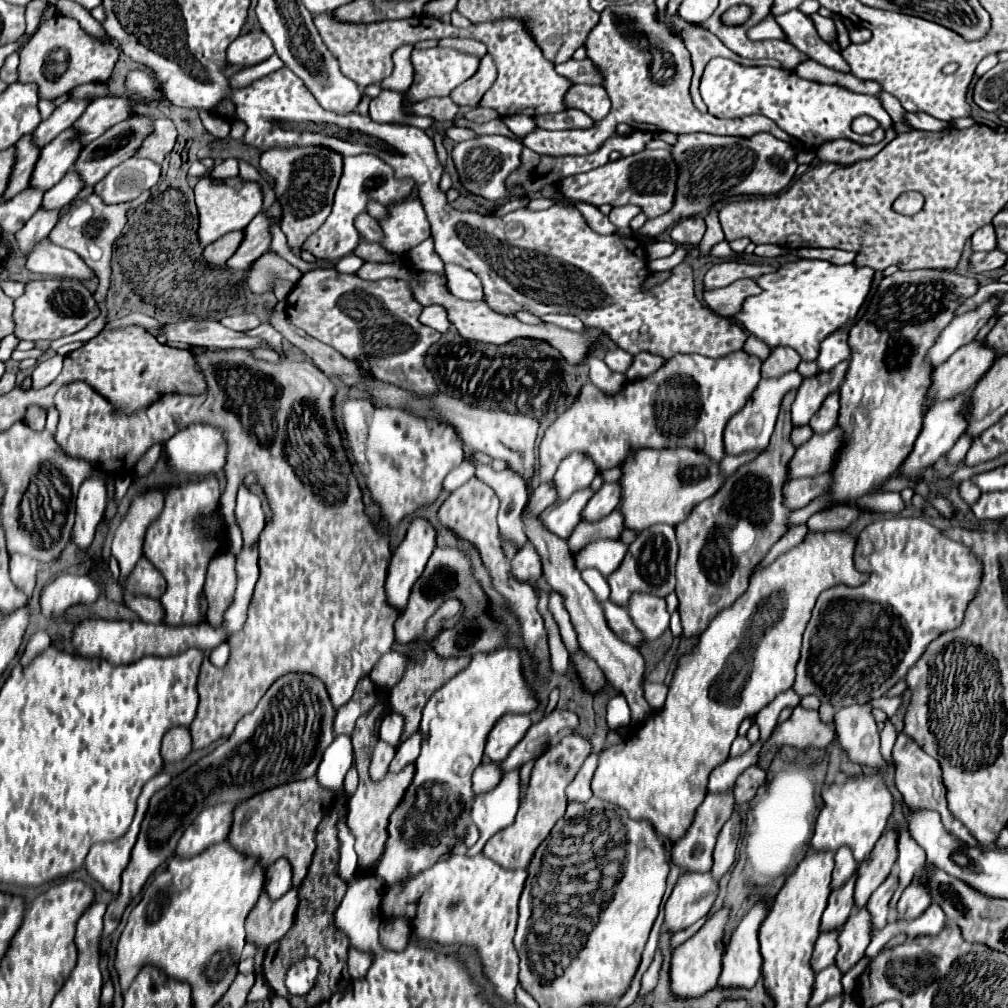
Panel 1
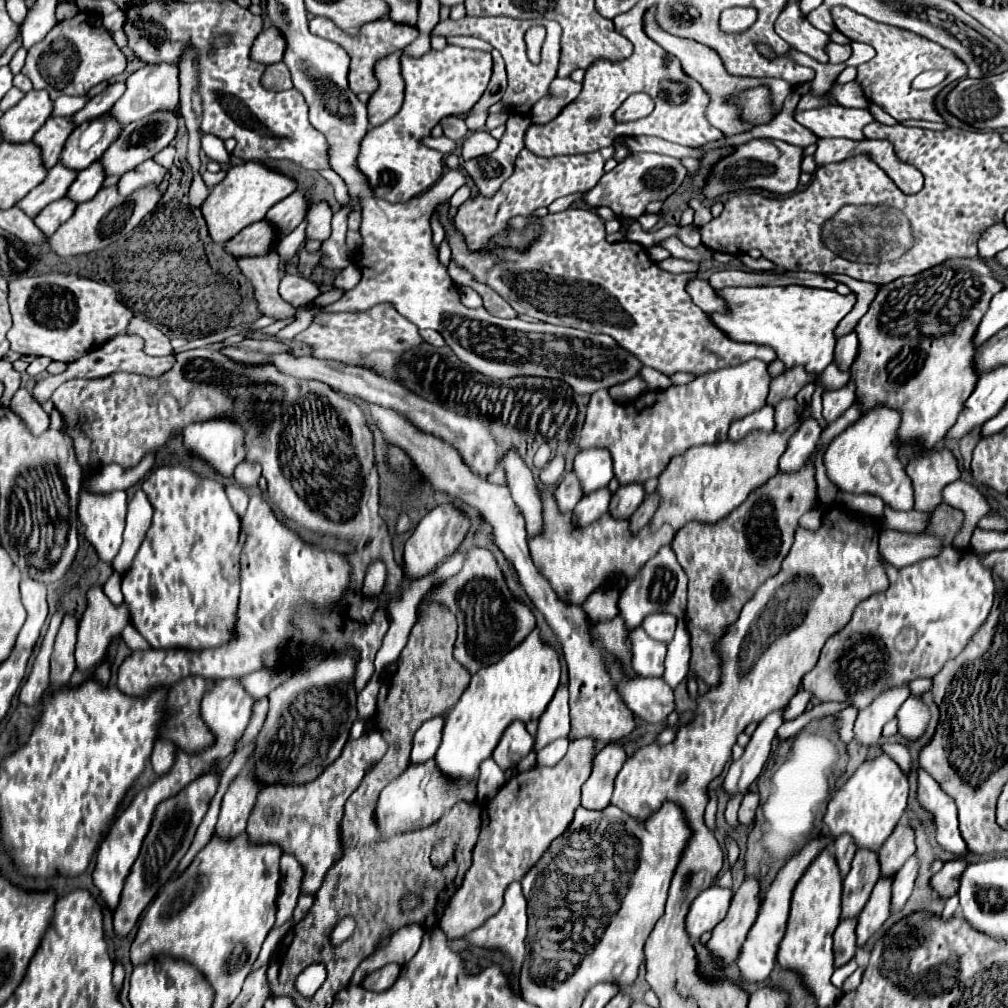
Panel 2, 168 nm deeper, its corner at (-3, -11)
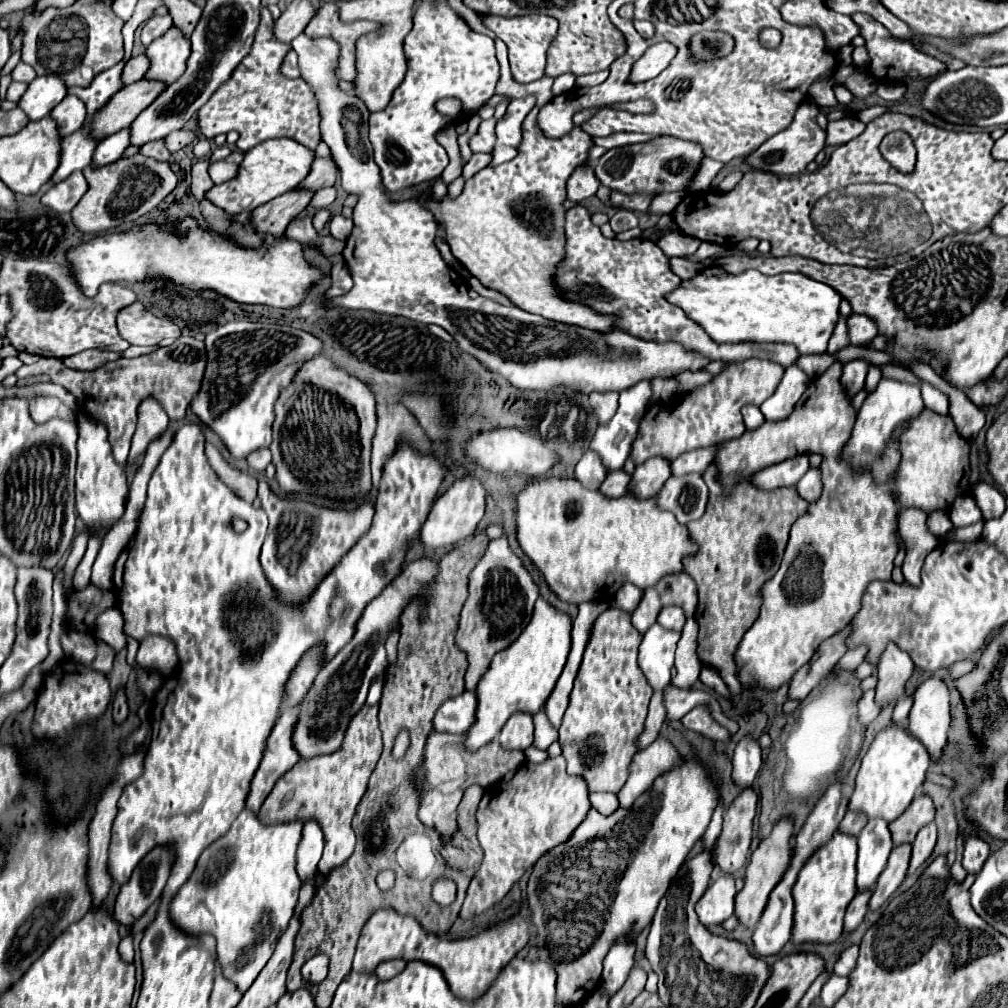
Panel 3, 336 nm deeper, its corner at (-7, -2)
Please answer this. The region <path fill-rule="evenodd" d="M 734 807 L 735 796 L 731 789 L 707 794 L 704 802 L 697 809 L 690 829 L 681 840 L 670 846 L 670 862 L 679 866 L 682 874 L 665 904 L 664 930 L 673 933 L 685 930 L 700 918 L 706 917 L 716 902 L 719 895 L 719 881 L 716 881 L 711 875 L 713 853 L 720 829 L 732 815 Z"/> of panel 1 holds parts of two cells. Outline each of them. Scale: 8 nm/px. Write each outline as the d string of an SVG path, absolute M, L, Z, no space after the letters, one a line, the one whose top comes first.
M731 789L707 794L704 802L702 802L697 809L690 829L687 830L685 836L683 836L681 840L678 840L678 842L670 846L670 862L679 866L682 873L711 873L713 853L718 834L726 820L732 815L732 811L735 810L734 807L735 796L733 796L733 791Z
M682 873L665 904L664 930L685 930L706 917L718 898L718 883L711 873Z

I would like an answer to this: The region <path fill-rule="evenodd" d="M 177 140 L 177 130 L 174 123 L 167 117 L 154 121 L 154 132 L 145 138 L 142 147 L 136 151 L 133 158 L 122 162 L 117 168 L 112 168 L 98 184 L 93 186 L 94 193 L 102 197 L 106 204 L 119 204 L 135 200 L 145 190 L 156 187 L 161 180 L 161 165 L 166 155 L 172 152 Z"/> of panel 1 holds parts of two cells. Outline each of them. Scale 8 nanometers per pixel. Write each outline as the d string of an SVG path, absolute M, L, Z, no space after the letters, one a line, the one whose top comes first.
M167 117L154 121L154 132L145 138L135 157L149 158L162 165L163 160L175 146L177 130Z
M142 157L129 158L112 168L98 184L94 193L106 204L119 204L135 200L145 190L156 187L161 180L161 165Z

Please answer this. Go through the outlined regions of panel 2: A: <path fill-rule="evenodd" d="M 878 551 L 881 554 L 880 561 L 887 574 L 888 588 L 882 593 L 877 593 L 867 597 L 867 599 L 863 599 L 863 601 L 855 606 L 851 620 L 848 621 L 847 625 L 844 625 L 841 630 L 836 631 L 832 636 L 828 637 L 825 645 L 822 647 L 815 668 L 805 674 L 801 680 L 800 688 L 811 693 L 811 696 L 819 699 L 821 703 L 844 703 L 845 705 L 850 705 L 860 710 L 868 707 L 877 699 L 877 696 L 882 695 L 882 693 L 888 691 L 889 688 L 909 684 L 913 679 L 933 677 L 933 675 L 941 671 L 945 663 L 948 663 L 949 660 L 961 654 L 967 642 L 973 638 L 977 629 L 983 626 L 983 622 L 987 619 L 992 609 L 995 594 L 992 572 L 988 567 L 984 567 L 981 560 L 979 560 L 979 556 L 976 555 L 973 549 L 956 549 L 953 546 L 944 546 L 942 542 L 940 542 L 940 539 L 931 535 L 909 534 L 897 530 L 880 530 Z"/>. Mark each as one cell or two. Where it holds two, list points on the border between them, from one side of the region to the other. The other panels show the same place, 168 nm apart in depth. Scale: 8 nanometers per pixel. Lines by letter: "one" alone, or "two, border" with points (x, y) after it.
A: two, border (943, 545), (936, 553), (912, 564), (899, 567), (881, 557)

